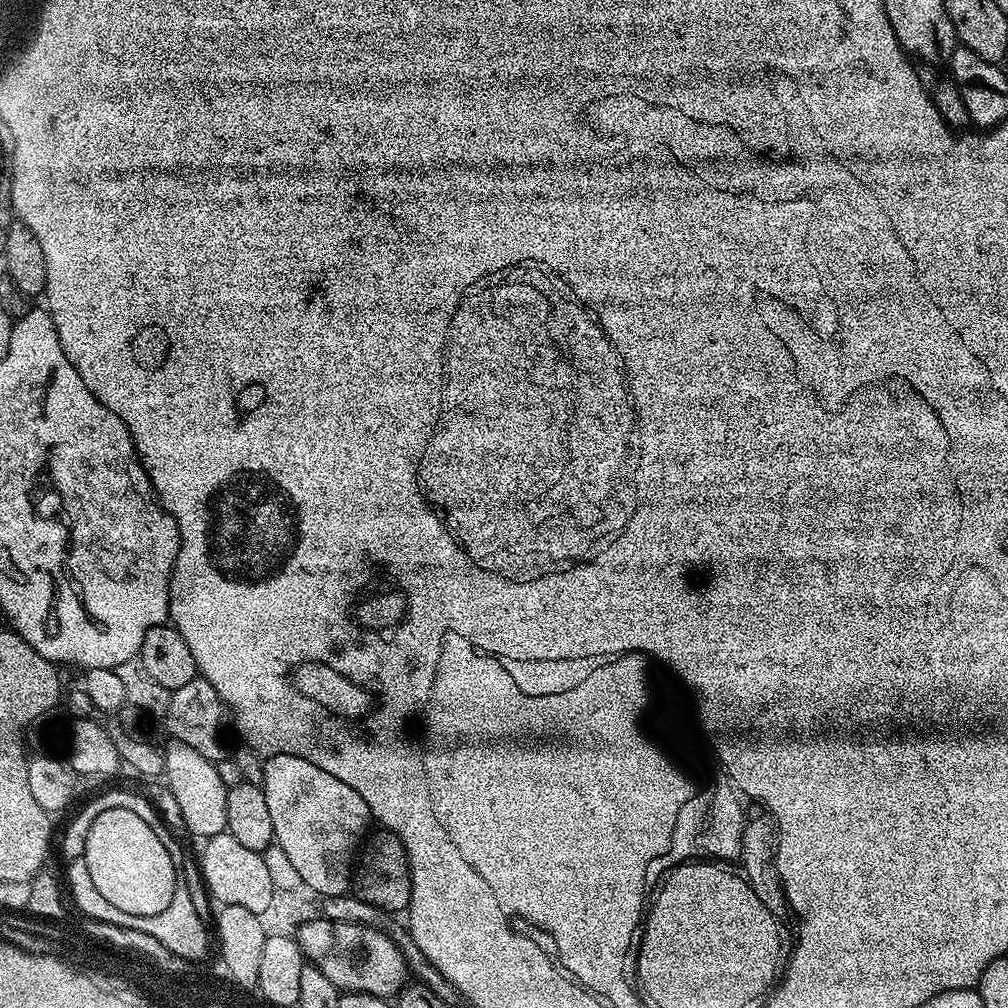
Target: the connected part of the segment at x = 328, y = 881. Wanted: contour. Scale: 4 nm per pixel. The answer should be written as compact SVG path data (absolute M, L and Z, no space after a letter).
M278 754L264 760L262 787L270 818L274 821L274 844L286 852L298 870L303 887L320 898L347 893L354 880L354 857L370 825L370 813L366 802L362 802L362 794L358 794L358 790L350 790L346 782L338 782L334 774L326 774L326 770L314 766L314 762L306 762L306 758L298 758L294 754Z

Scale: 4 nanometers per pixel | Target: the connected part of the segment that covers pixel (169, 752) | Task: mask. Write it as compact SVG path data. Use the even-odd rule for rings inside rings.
M172 742L167 745L164 753L163 775L168 776L172 800L176 803L185 826L194 835L207 838L227 829L226 798L229 789L220 779L213 761L202 758L202 754L198 754L198 750L190 750L190 746Z

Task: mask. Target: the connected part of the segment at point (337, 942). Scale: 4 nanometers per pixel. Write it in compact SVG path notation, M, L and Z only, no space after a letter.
M315 918L299 927L298 939L305 961L322 970L341 993L361 992L363 996L391 1001L409 983L410 965L387 931L354 922Z

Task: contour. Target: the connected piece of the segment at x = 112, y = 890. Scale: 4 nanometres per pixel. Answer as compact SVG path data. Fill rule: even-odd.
M108 810L104 814L99 814L100 820L96 819L96 828L90 829L82 860L92 868L92 880L100 884L102 898L108 896L112 904L120 904L120 908L128 908L128 912L160 912L160 908L168 904L172 892L172 877L178 874L178 867L173 854L164 853L152 832L140 823L140 818L136 819L133 813L131 810Z

